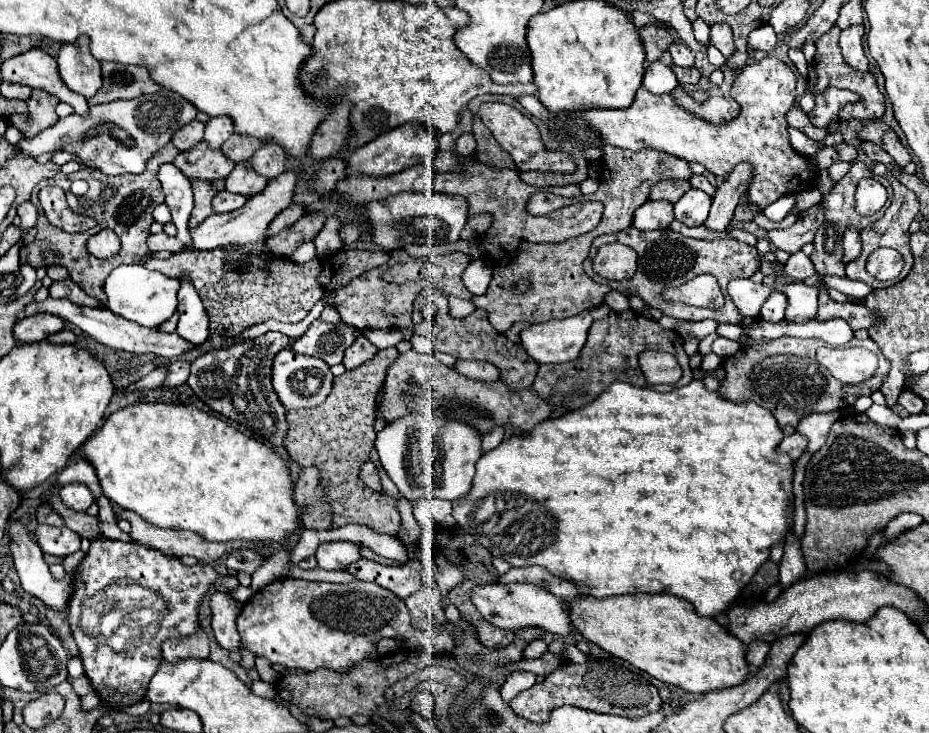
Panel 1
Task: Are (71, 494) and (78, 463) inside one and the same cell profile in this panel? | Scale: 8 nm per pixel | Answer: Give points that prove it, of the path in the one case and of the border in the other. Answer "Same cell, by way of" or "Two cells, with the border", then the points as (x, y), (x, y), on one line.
Two cells, with the border (61, 486), (64, 486), (65, 484), (74, 484), (77, 482), (79, 484), (84, 484), (93, 493), (95, 501)

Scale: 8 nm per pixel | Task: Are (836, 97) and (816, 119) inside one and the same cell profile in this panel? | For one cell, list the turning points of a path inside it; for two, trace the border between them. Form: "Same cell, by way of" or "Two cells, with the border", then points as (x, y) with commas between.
Same cell, by way of (822, 120)

